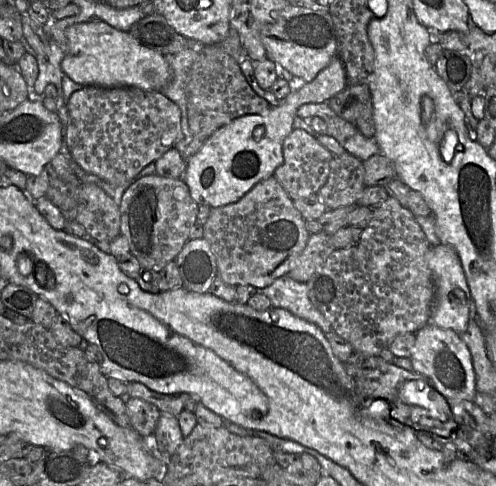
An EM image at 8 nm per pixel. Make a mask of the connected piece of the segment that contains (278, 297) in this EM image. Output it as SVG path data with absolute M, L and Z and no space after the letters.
M283 275L258 291L270 299L272 307L286 309L295 316L315 324L324 334L334 331L331 324L311 303L306 283Z

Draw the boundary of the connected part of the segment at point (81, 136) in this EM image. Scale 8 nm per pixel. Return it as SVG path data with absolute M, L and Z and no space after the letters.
M86 86L74 92L68 102L66 142L71 158L84 171L98 176L113 186L134 181L147 165L156 162L174 147L181 126L180 108L161 91L139 88L103 88Z

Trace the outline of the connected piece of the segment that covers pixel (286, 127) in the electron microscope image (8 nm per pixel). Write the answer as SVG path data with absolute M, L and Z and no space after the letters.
M337 56L317 77L299 90L291 91L278 106L265 114L244 115L219 128L202 148L186 160L183 181L198 205L216 208L235 203L257 183L274 175L283 163L283 143L294 129L293 122L300 106L328 102L348 85L343 62Z

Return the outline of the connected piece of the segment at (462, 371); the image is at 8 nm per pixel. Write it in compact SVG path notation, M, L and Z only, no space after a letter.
M426 324L415 333L410 360L413 372L427 377L436 391L447 400L473 401L477 390L471 354L460 334L433 324Z

